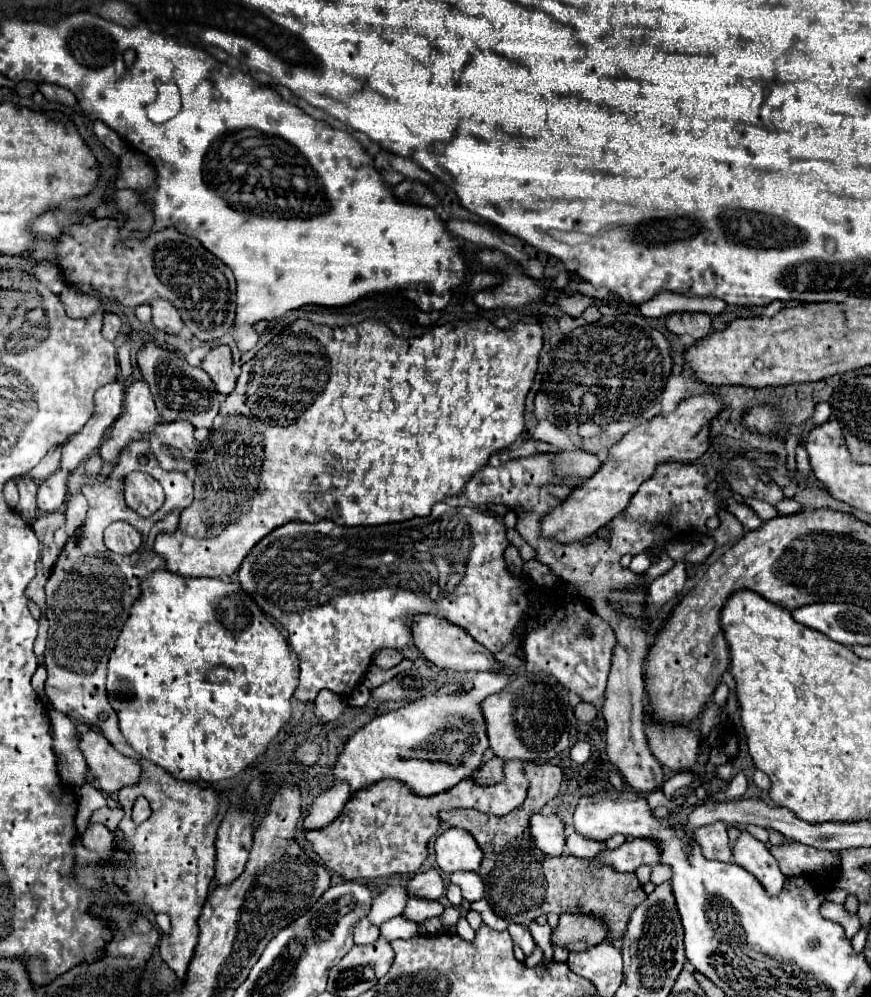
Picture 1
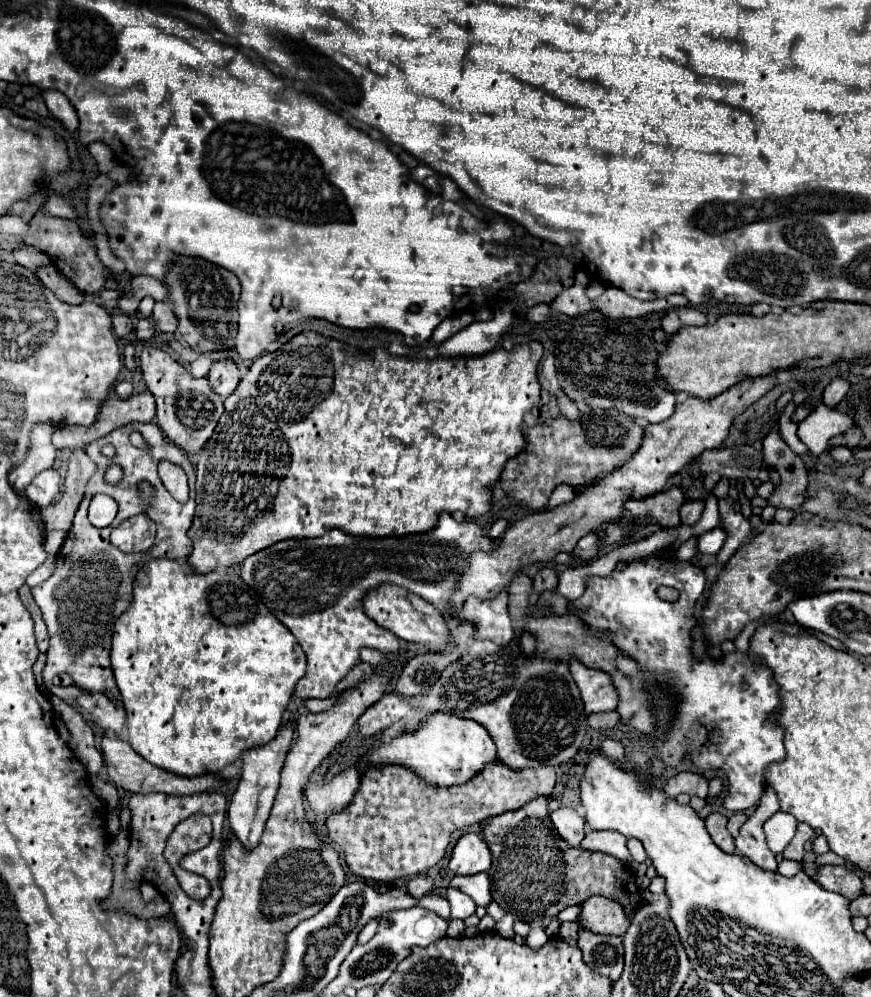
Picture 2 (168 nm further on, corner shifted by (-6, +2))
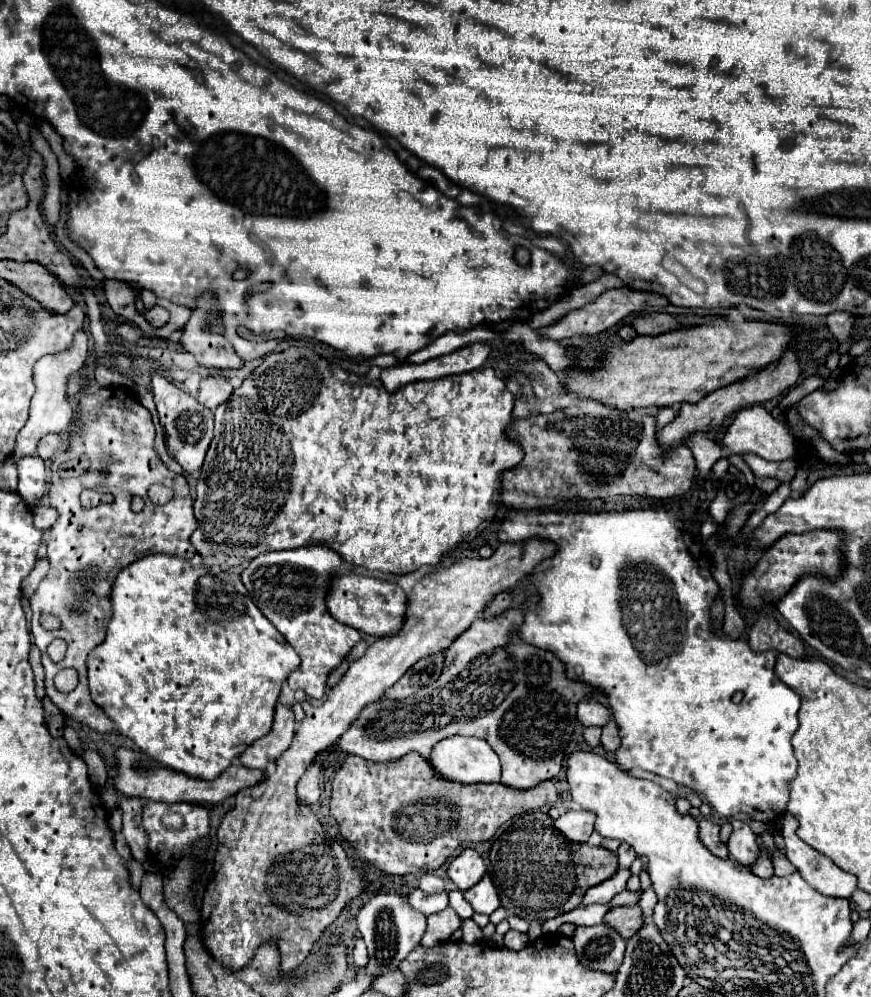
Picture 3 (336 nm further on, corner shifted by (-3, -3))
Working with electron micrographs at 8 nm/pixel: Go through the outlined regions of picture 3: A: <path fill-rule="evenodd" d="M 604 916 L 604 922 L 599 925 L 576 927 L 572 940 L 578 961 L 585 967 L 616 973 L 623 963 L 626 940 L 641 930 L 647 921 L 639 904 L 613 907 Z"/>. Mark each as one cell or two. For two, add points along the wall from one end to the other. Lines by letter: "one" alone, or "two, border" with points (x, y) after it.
A: two, border (604, 922), (608, 923), (625, 940)

